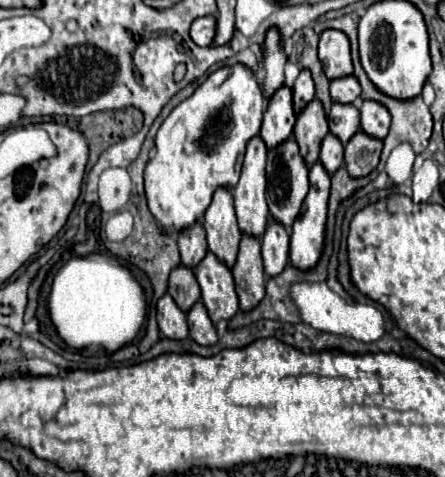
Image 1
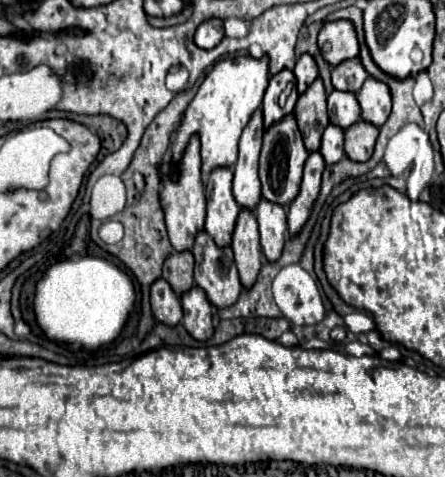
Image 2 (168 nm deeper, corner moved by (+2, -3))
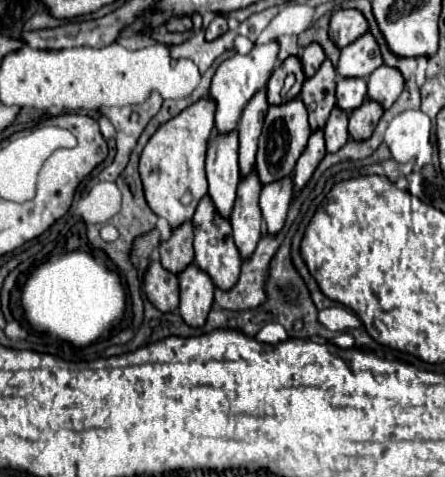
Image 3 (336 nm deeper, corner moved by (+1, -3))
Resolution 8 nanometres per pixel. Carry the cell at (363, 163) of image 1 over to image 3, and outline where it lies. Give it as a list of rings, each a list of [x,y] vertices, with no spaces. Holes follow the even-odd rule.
[[[366,99],[358,109],[354,109],[350,113],[350,137],[356,139],[356,141],[362,141],[362,139],[368,139],[378,123],[378,119],[382,117],[384,109],[380,103],[374,103],[372,99]]]

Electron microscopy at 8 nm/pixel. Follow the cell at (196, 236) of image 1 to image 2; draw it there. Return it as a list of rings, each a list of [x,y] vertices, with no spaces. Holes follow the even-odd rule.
[[[191,137],[185,155],[181,159],[181,177],[177,183],[173,183],[169,177],[163,179],[163,191],[161,191],[161,205],[165,211],[165,225],[169,233],[169,241],[175,251],[191,251],[193,239],[203,229],[205,223],[205,195],[203,195],[203,181],[201,181],[201,157],[199,157],[199,139]]]

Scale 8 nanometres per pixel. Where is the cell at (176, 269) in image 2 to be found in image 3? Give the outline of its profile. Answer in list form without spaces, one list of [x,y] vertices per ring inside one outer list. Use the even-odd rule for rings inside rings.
[[[190,221],[178,225],[168,241],[162,241],[160,247],[160,263],[172,271],[180,273],[194,261],[194,249],[192,249],[192,227]]]

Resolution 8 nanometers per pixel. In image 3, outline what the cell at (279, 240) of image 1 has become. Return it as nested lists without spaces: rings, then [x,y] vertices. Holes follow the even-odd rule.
[[[286,175],[286,179],[280,179],[278,183],[266,183],[260,193],[260,209],[266,221],[266,229],[270,235],[278,233],[284,225],[288,205],[292,201],[292,175]]]

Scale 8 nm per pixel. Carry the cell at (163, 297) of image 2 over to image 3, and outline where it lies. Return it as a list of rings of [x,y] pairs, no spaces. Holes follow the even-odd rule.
[[[152,261],[144,275],[144,293],[148,301],[162,313],[178,309],[178,277]]]

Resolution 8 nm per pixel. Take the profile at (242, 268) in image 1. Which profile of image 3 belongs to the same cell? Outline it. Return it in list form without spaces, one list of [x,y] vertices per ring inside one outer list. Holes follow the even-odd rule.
[[[250,171],[250,175],[242,177],[238,183],[234,209],[230,213],[234,241],[236,241],[236,247],[240,249],[242,259],[254,253],[254,247],[262,237],[262,211],[258,207],[260,189],[262,189],[262,183],[256,171]]]

